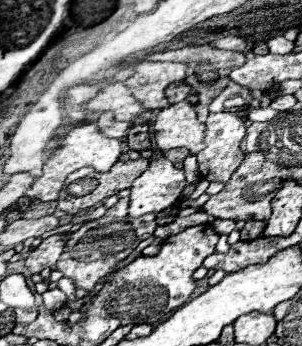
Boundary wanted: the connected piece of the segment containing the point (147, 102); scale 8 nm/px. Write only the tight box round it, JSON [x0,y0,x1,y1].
[124,61,186,109]

